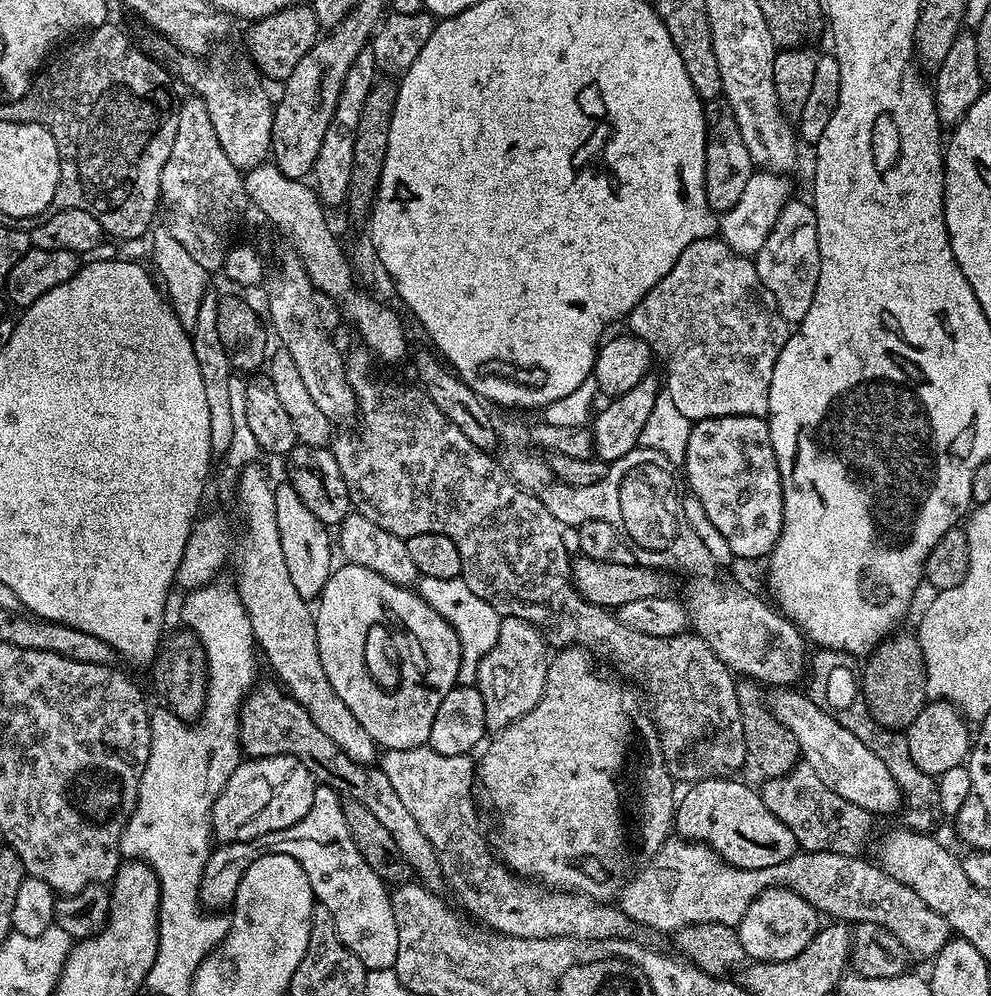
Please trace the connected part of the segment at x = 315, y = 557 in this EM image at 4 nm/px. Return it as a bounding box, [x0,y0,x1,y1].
[274,482,334,601]

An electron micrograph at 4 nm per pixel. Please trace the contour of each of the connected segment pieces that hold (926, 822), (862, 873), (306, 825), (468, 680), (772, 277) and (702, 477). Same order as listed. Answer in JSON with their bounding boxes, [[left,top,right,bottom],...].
[[824,671,937,830],[750,850,953,961],[200,787,398,972],[418,578,501,685],[754,198,820,325],[682,416,784,560]]

